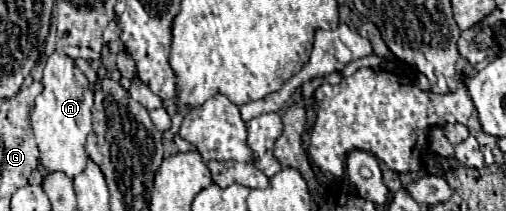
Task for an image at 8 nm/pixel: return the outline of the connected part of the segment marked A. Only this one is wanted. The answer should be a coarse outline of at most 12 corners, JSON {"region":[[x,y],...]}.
{"region":[[51,54],[31,126],[47,172],[87,166],[93,92]]}

